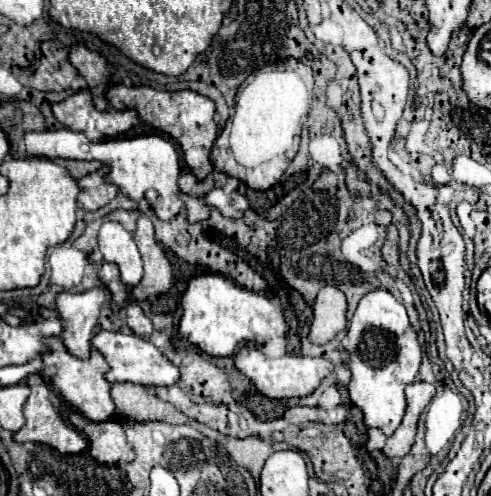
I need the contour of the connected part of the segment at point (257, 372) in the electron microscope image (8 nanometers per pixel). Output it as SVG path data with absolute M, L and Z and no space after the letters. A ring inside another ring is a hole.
M242 346L238 354L234 356L234 362L236 362L236 368L250 378L250 382L258 388L258 392L262 392L268 398L276 398L276 400L300 398L300 396L312 394L318 388L318 384L334 370L332 362L322 356L310 358L302 354L286 354L280 358L268 358L264 356L262 350L254 346Z

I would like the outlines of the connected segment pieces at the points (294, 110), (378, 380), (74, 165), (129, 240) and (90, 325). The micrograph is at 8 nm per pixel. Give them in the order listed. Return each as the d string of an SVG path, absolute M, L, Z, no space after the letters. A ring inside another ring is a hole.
M284 62L258 70L252 82L238 92L236 112L212 146L214 166L254 190L272 188L298 152L302 124L312 106L312 86L312 70L302 62Z
M384 288L364 294L352 316L342 346L350 356L350 400L362 410L364 424L368 428L378 428L386 436L392 436L406 412L404 388L416 380L422 364L418 334L408 320L404 304Z
M66 158L66 160L58 160L58 162L64 164L76 180L82 178L82 176L86 176L86 174L90 174L90 172L96 172L96 170L102 168L102 164L100 164L98 160L86 162L86 160L70 160L70 158Z
M104 222L98 234L98 246L106 262L116 262L122 282L136 286L142 280L144 268L134 236L122 228L120 222Z
M92 288L80 294L60 292L56 298L56 310L62 316L64 332L62 342L76 358L90 358L92 338L98 332L98 318L106 296L100 288ZM70 322L70 326L68 326Z

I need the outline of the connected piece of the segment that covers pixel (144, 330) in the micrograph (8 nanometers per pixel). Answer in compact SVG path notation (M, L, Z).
M132 302L128 308L128 326L132 328L134 334L142 338L148 338L152 334L152 320L144 314L144 310L136 302Z

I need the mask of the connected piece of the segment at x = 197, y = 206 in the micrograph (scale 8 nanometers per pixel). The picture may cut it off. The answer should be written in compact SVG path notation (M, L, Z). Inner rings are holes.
M180 194L180 198L182 198L182 202L186 204L186 210L188 210L188 222L208 220L210 206L202 198L194 198L194 196L188 196L188 194Z

